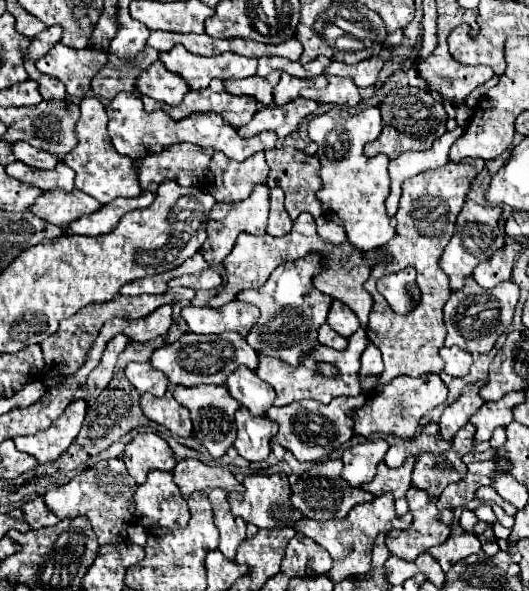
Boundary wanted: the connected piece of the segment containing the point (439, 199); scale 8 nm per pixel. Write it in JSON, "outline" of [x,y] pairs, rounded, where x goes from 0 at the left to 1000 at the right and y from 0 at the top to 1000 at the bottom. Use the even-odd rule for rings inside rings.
{"outline":[[[877,269],[870,276],[851,272],[839,283],[790,293],[786,299],[767,303],[760,310],[760,337],[756,337],[756,350],[749,360],[749,377],[752,377],[749,401],[737,404],[730,415],[707,425],[696,425],[688,431],[692,442],[703,445],[703,459],[692,475],[692,492],[707,503],[707,516],[699,526],[699,547],[692,560],[696,560],[696,574],[707,584],[715,584],[715,591],[722,594],[722,607],[730,618],[726,631],[715,635],[707,662],[715,662],[722,651],[733,651],[752,635],[794,638],[805,631],[839,628],[839,607],[828,601],[832,587],[839,584],[839,570],[843,570],[836,519],[847,509],[854,492],[851,492],[843,462],[828,452],[828,438],[858,394],[858,384],[862,384],[858,374],[877,347],[888,306],[911,286],[915,286],[911,269]],[[798,340],[805,347],[798,347]],[[730,435],[737,435],[737,442],[730,442]],[[764,452],[783,452],[790,459],[790,489],[798,496],[798,509],[771,533],[752,533],[715,496],[711,475],[722,465],[749,462]]]}

